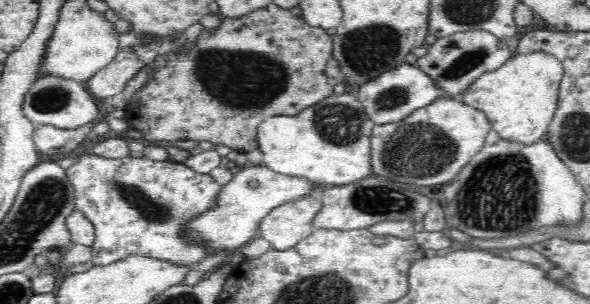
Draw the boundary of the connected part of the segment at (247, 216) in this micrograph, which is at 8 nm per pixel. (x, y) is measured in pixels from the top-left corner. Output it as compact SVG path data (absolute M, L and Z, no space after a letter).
M262 163L233 167L233 172L232 179L217 189L213 204L188 218L179 233L179 237L185 239L187 243L201 245L208 258L218 253L236 254L242 250L247 241L258 236L257 227L261 219L275 207L306 195L316 194L319 190L319 185L304 176L277 172Z

